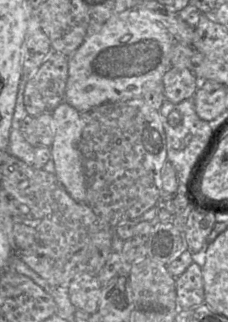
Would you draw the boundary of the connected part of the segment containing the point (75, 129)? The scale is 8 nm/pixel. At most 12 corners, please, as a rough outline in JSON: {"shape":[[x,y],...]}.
{"shape":[[62,101],[53,111],[55,175],[86,203],[82,114]]}

